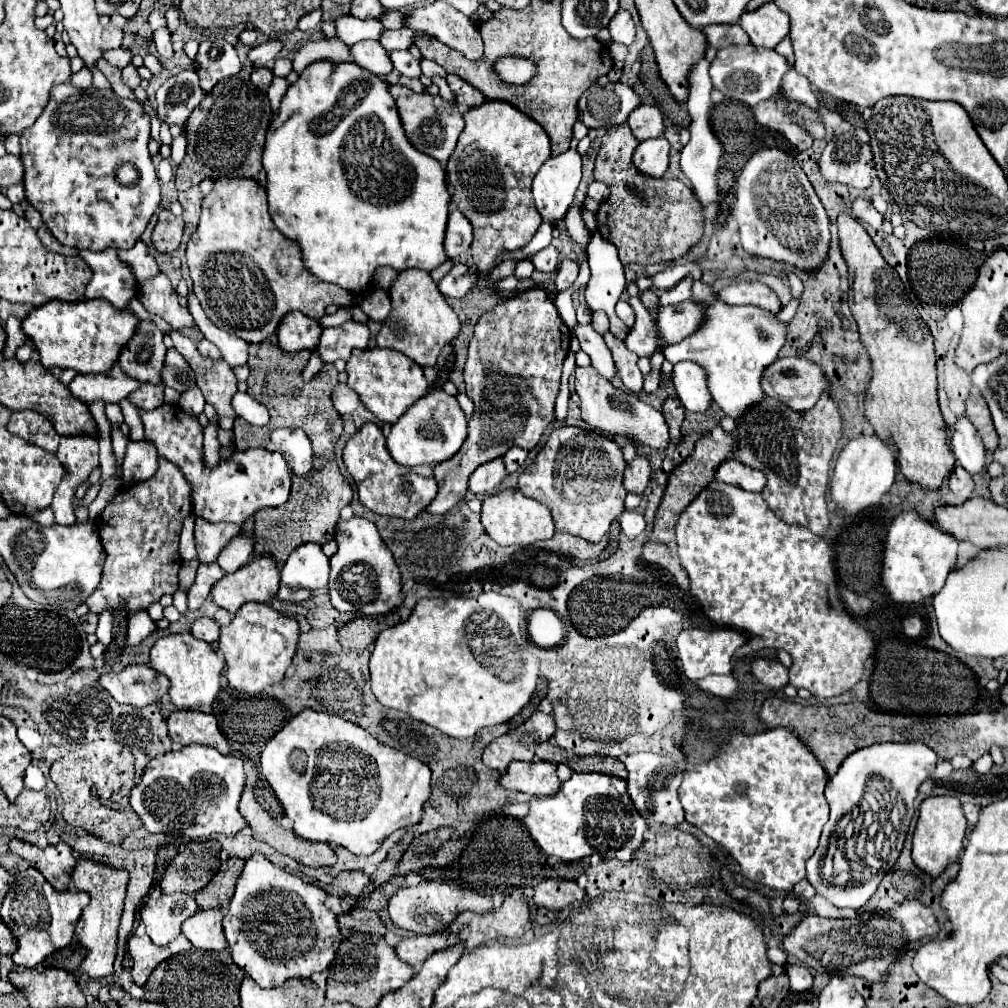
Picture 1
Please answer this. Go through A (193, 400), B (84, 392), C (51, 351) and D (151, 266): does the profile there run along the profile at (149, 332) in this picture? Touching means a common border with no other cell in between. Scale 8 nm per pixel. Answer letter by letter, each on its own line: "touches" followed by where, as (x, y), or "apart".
A: apart
B: touches (127, 374)
C: touches (129, 340)
D: apart

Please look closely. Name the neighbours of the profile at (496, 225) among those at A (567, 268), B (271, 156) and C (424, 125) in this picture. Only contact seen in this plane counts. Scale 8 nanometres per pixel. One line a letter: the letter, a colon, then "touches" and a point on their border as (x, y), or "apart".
A: apart
B: touches (446, 184)
C: touches (457, 138)

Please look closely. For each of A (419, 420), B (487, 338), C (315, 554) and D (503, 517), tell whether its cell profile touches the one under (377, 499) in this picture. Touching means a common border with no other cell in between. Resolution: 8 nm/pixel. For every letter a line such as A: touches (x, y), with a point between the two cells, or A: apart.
A: touches (400, 463)
B: touches (436, 487)
C: apart
D: apart

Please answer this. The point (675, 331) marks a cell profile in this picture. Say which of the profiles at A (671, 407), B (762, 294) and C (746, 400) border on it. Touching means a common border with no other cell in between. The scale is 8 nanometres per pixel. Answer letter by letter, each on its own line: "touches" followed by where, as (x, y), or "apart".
A: apart
B: apart
C: touches (696, 327)

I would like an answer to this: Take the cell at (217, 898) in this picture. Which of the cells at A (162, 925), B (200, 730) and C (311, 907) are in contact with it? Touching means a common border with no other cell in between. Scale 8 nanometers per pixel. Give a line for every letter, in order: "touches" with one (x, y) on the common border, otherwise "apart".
A: touches (196, 902)
B: apart
C: touches (235, 885)

